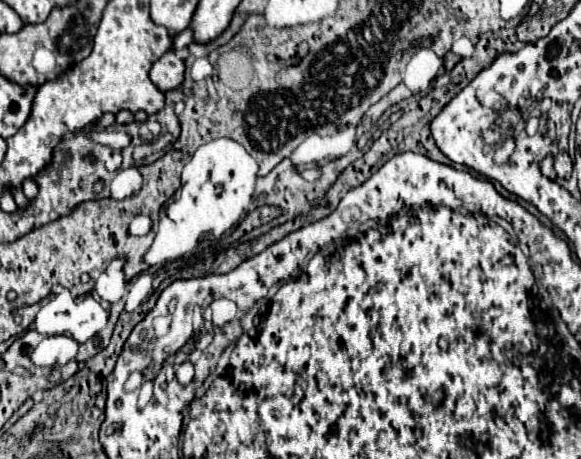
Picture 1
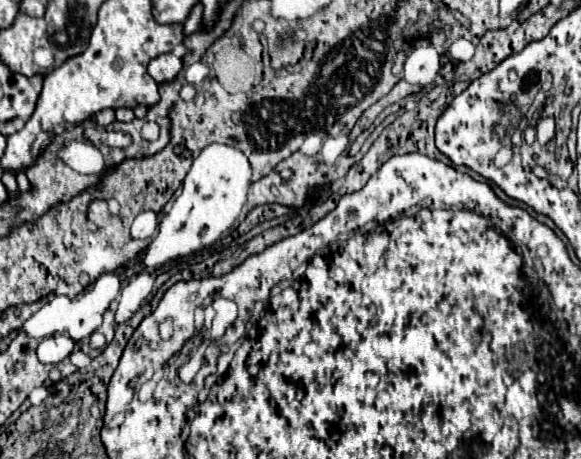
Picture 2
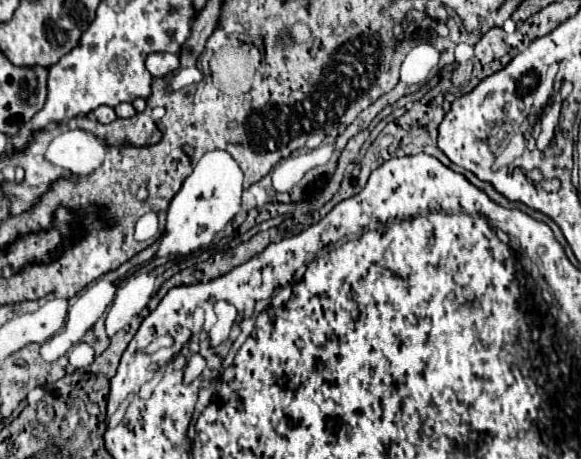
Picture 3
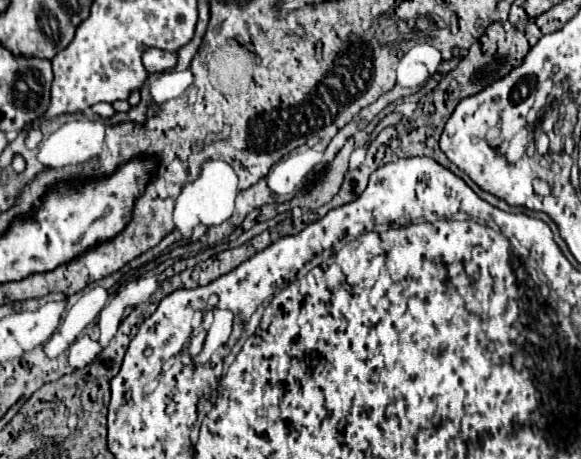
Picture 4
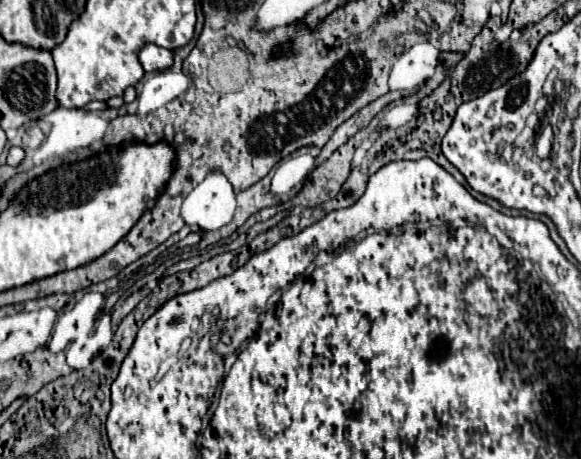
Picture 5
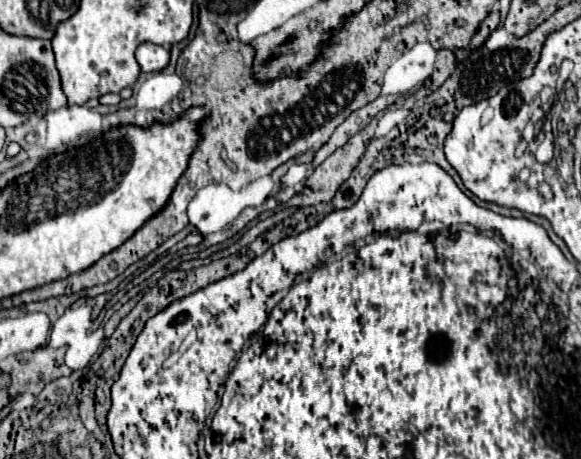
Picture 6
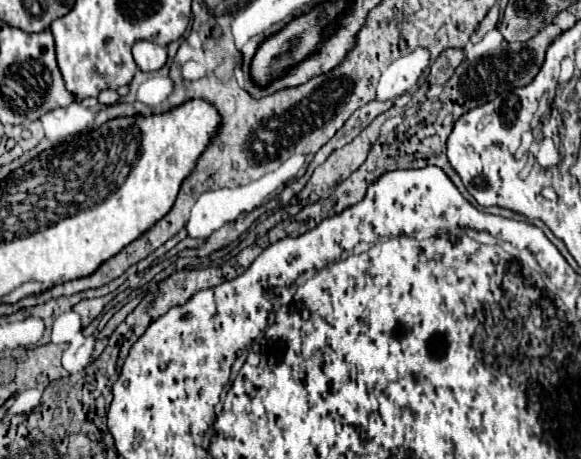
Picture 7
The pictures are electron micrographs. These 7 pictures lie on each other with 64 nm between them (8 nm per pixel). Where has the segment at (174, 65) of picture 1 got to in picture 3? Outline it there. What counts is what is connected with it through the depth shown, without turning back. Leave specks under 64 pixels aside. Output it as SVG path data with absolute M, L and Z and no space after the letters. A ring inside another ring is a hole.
M154 52L154 54L148 54L148 58L146 58L146 68L154 78L174 72L178 66L180 66L180 62L178 62L176 54Z

